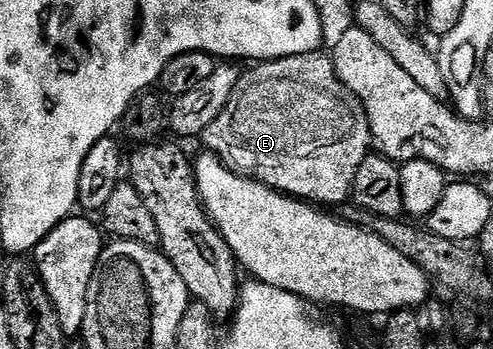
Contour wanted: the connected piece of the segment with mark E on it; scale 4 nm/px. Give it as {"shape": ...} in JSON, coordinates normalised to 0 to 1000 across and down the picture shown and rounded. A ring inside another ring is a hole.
{"shape":[[[647,146],[625,158],[570,163],[558,175],[533,175],[501,195],[507,201],[501,209],[497,201],[485,218],[479,249],[471,249],[471,284],[462,284],[462,307],[454,307],[454,318],[446,318],[446,330],[438,330],[430,364],[422,364],[410,381],[406,404],[408,413],[418,413],[412,418],[424,436],[436,438],[465,484],[475,487],[477,496],[489,496],[493,507],[513,507],[517,519],[531,519],[538,530],[546,530],[548,539],[560,542],[568,553],[606,567],[623,582],[635,582],[645,593],[669,593],[661,587],[692,593],[712,573],[722,490],[730,490],[730,467],[738,467],[738,456],[753,447],[755,395],[738,295],[708,249],[694,238],[677,201],[675,172],[663,155],[659,163],[657,155],[659,149]]]}

